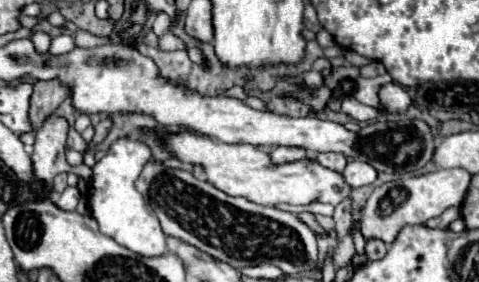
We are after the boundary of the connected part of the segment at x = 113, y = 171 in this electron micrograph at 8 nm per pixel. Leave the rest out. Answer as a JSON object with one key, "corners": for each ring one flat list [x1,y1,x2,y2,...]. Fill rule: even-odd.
{"corners":[[120,138,110,146,108,154,100,162,96,162,96,166,92,168,94,176,88,188,88,208,90,208,90,214,96,218,100,232,116,240,124,248,146,258,166,254,166,242,164,242,164,232,160,228,160,222,154,210,150,210,146,200,142,198,142,194,134,188,136,178,140,176,144,164,150,158,152,158,150,148,146,144]]}

